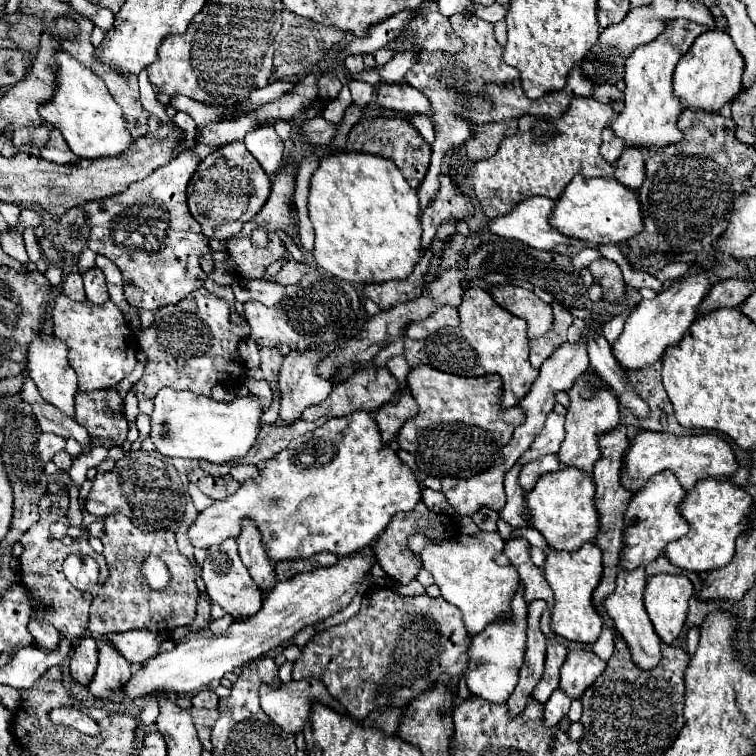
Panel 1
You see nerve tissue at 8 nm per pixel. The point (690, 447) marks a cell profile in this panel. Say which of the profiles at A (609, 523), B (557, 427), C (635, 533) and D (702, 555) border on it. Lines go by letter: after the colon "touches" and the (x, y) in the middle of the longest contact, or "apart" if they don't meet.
A: touches (621, 469)
B: apart
C: touches (660, 472)
D: touches (706, 479)

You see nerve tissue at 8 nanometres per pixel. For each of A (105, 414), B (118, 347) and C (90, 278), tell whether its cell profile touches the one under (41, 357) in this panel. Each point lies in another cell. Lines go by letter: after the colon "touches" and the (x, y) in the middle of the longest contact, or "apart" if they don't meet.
A: touches (74, 404)
B: touches (67, 358)
C: apart

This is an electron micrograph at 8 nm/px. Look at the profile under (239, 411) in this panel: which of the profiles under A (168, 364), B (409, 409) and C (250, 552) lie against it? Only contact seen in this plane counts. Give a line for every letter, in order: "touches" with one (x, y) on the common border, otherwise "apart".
A: touches (180, 390)
B: apart
C: apart

